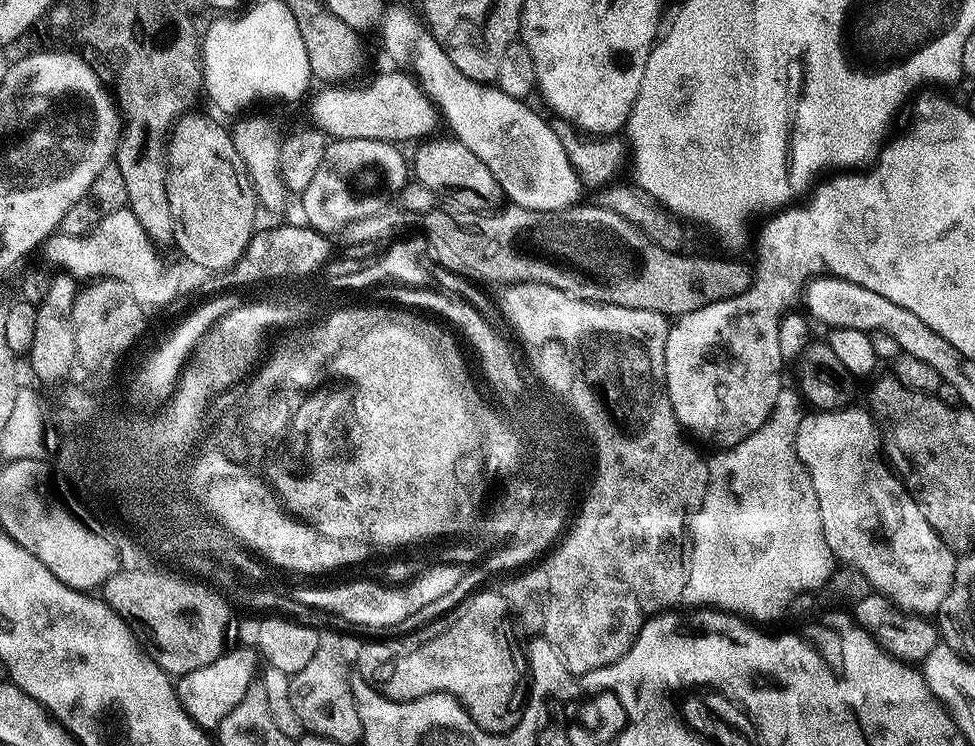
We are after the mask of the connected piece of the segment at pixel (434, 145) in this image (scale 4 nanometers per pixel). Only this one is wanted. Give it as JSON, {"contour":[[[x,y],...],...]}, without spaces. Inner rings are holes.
{"contour":[[[455,138],[436,139],[425,139],[419,145],[421,148],[410,156],[410,168],[414,173],[415,183],[426,186],[429,192],[455,204],[460,210],[491,212],[499,209],[502,204],[500,186],[485,163]]]}

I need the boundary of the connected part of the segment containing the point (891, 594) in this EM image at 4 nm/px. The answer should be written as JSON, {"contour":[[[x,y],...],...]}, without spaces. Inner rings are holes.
{"contour":[[[849,406],[834,412],[822,412],[812,410],[801,415],[800,425],[798,426],[798,434],[796,435],[796,453],[798,458],[803,462],[804,467],[808,469],[809,476],[812,477],[812,485],[814,486],[814,494],[818,498],[818,514],[822,514],[822,534],[826,534],[826,542],[832,550],[833,557],[837,561],[846,562],[847,567],[862,570],[862,574],[866,574],[866,578],[870,578],[873,589],[887,596],[889,600],[895,601],[896,605],[903,608],[906,612],[915,612],[917,614],[936,614],[939,613],[942,602],[946,598],[946,594],[950,590],[950,586],[954,582],[954,570],[958,559],[957,553],[946,546],[946,542],[942,542],[942,538],[938,538],[938,534],[934,530],[934,526],[930,526],[930,522],[926,522],[926,514],[922,514],[922,510],[918,506],[918,502],[904,486],[903,479],[884,460],[880,457],[880,444],[882,448],[882,436],[878,431],[878,425],[867,411],[856,408],[857,406]]]}

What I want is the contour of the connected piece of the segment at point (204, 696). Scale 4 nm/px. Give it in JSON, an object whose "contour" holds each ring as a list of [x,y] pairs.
{"contour":[[[229,647],[221,656],[214,658],[210,666],[202,666],[202,670],[190,670],[190,674],[179,677],[175,681],[176,694],[196,724],[205,730],[216,730],[222,720],[246,698],[252,685],[257,683],[261,668],[262,660],[255,647]]]}

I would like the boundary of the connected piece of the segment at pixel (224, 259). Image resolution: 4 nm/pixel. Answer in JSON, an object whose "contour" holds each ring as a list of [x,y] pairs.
{"contour":[[[189,115],[175,129],[168,152],[168,197],[170,198],[172,217],[176,223],[174,244],[177,244],[181,254],[190,263],[197,264],[200,270],[220,269],[221,265],[235,261],[236,255],[242,255],[253,232],[257,231],[256,191],[244,168],[242,158],[238,158],[238,150],[234,150],[231,131],[227,127],[223,128],[222,125],[215,124],[212,120],[207,120],[204,116],[196,115]]]}

